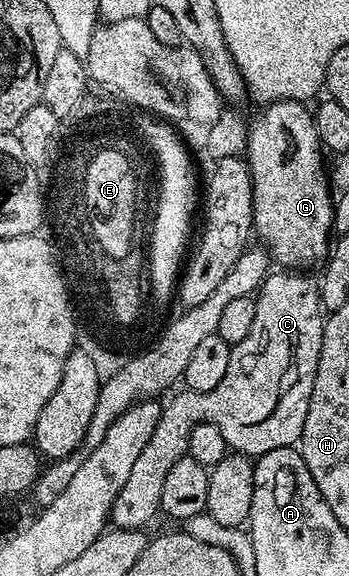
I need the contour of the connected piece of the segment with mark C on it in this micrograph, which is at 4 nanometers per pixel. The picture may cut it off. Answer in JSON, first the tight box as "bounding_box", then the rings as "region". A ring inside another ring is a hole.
{"bounding_box":[109,270,325,530],"region":[[[299,270],[275,271],[272,271],[257,289],[257,314],[253,318],[253,326],[249,334],[241,338],[241,342],[233,345],[229,354],[229,367],[225,369],[225,378],[221,378],[221,383],[213,386],[213,390],[204,392],[180,390],[167,405],[162,405],[159,421],[153,430],[153,438],[145,442],[141,458],[137,458],[125,486],[121,486],[121,494],[117,494],[111,507],[109,520],[114,527],[143,530],[155,515],[160,515],[159,503],[161,490],[165,486],[165,474],[169,474],[169,469],[176,464],[177,458],[187,455],[189,434],[193,434],[193,426],[217,426],[230,451],[241,452],[252,458],[264,456],[269,450],[298,445],[299,435],[305,426],[305,414],[309,414],[309,398],[313,394],[313,378],[317,374],[317,362],[321,354],[325,316],[321,311],[319,289],[312,277],[310,280],[309,277],[303,276],[307,274]]]}

